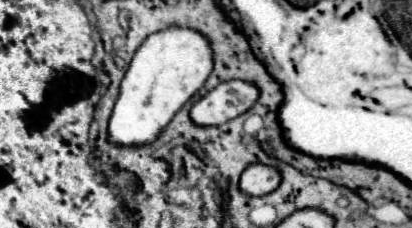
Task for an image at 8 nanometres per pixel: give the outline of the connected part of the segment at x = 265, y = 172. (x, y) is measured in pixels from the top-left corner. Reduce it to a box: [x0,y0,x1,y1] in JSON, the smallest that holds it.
[241,162,281,196]

